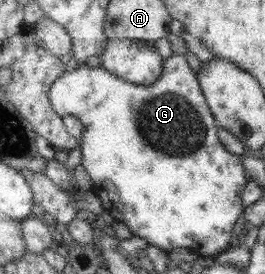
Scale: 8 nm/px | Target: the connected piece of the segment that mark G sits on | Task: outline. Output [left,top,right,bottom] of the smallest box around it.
[50,55,245,258]

